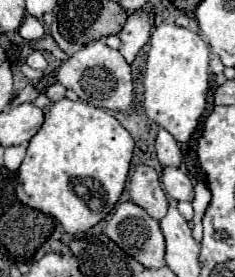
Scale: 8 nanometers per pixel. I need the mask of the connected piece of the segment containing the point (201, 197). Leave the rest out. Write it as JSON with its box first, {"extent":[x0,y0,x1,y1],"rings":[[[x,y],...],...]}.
{"extent":[193,183,211,241],"rings":[[[197,183],[195,185],[195,199],[193,199],[193,209],[195,209],[195,217],[193,217],[193,237],[197,239],[197,241],[201,241],[201,235],[203,235],[203,231],[201,231],[201,219],[203,219],[203,215],[205,215],[205,211],[207,211],[207,207],[209,207],[209,203],[211,203],[211,191],[209,191],[209,187],[207,187],[207,183]]]}

